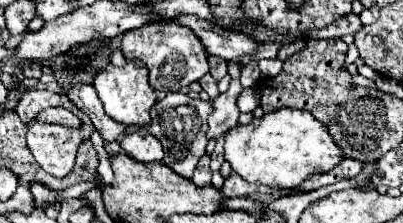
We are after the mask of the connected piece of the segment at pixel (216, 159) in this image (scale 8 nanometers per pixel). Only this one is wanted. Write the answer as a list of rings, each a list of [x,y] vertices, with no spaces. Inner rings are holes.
[[[223,132],[223,136],[217,138],[217,146],[215,146],[213,154],[211,154],[211,170],[219,170],[221,164],[223,164],[223,142],[225,142],[225,136],[227,136],[227,132]]]

